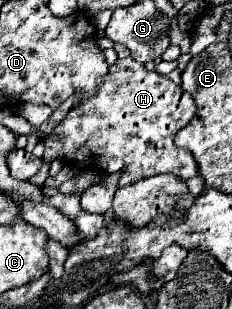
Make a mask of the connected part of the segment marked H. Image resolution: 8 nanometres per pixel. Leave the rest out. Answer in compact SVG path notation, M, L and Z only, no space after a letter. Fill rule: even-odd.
M131 57L117 59L103 79L95 97L73 107L63 123L43 139L43 163L69 161L83 171L119 173L119 187L171 173L181 181L197 175L195 159L189 151L175 147L175 133L197 113L195 101L177 83L157 71L147 71Z

